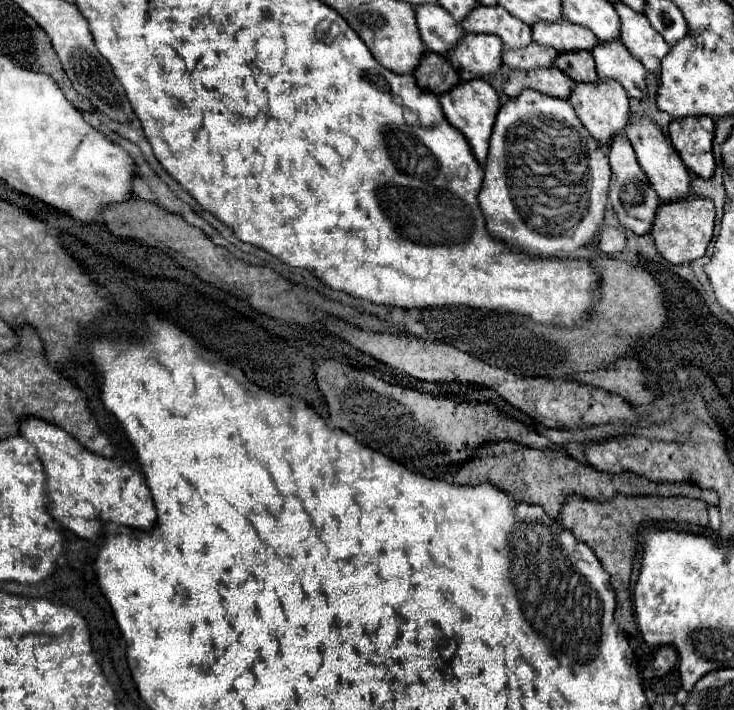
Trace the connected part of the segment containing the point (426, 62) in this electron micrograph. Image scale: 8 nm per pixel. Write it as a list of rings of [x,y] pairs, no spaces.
[[[425,52],[419,60],[419,66],[415,68],[415,80],[419,88],[433,94],[443,94],[459,84],[459,74],[455,72],[455,68],[451,68],[445,56]]]

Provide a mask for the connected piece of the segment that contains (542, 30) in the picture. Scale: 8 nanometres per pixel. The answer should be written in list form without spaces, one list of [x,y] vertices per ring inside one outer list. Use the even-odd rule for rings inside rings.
[[[565,18],[557,22],[537,22],[531,26],[533,42],[553,46],[557,52],[575,52],[591,50],[597,44],[597,36],[577,24],[567,22]]]

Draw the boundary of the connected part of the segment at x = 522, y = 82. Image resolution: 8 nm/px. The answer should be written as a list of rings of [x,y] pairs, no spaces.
[[[533,68],[533,70],[513,70],[503,84],[503,92],[507,96],[519,96],[523,88],[533,88],[543,94],[565,98],[571,94],[575,82],[563,74],[559,68]]]

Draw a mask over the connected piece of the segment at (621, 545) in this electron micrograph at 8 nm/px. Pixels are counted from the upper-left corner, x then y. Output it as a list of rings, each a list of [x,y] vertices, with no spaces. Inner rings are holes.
[[[579,496],[567,498],[561,510],[561,524],[579,540],[585,542],[603,568],[611,574],[611,586],[617,592],[617,610],[615,610],[615,622],[621,630],[627,634],[637,634],[635,624],[635,612],[633,602],[629,594],[629,580],[633,570],[633,560],[637,552],[635,534],[639,532],[643,524],[667,524],[667,522],[685,522],[685,524],[697,524],[701,528],[709,528],[709,516],[707,506],[701,500],[691,498],[657,498],[657,496],[615,496],[607,502],[595,502],[585,500]]]

